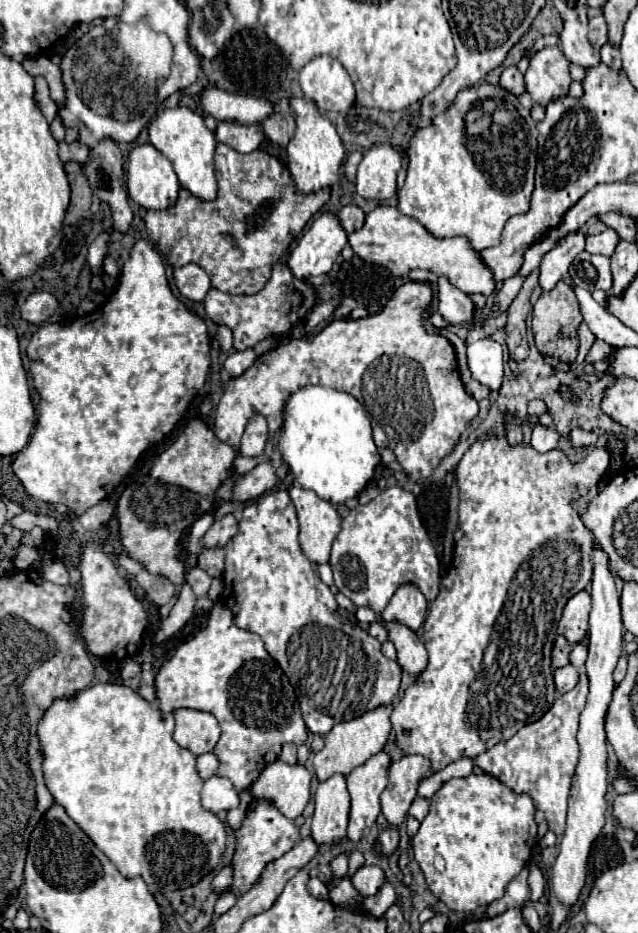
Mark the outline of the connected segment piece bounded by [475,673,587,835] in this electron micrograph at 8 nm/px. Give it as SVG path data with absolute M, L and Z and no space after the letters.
M581 673L577 687L561 695L539 721L523 727L509 741L501 741L483 755L475 757L475 765L481 767L487 775L497 777L501 783L505 783L517 793L529 793L535 801L535 807L547 815L549 829L555 831L557 835L565 831L567 795L579 757L575 735L579 713L585 707L585 699L587 699L587 675Z

